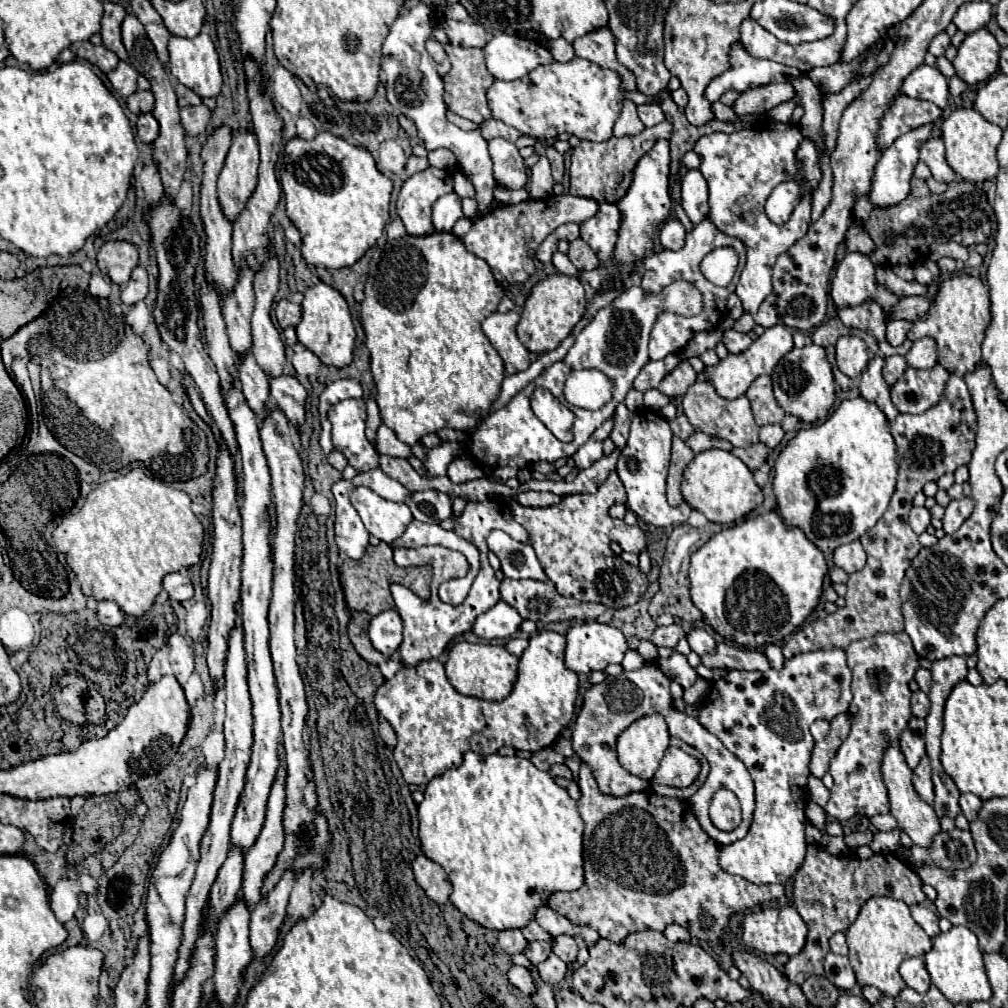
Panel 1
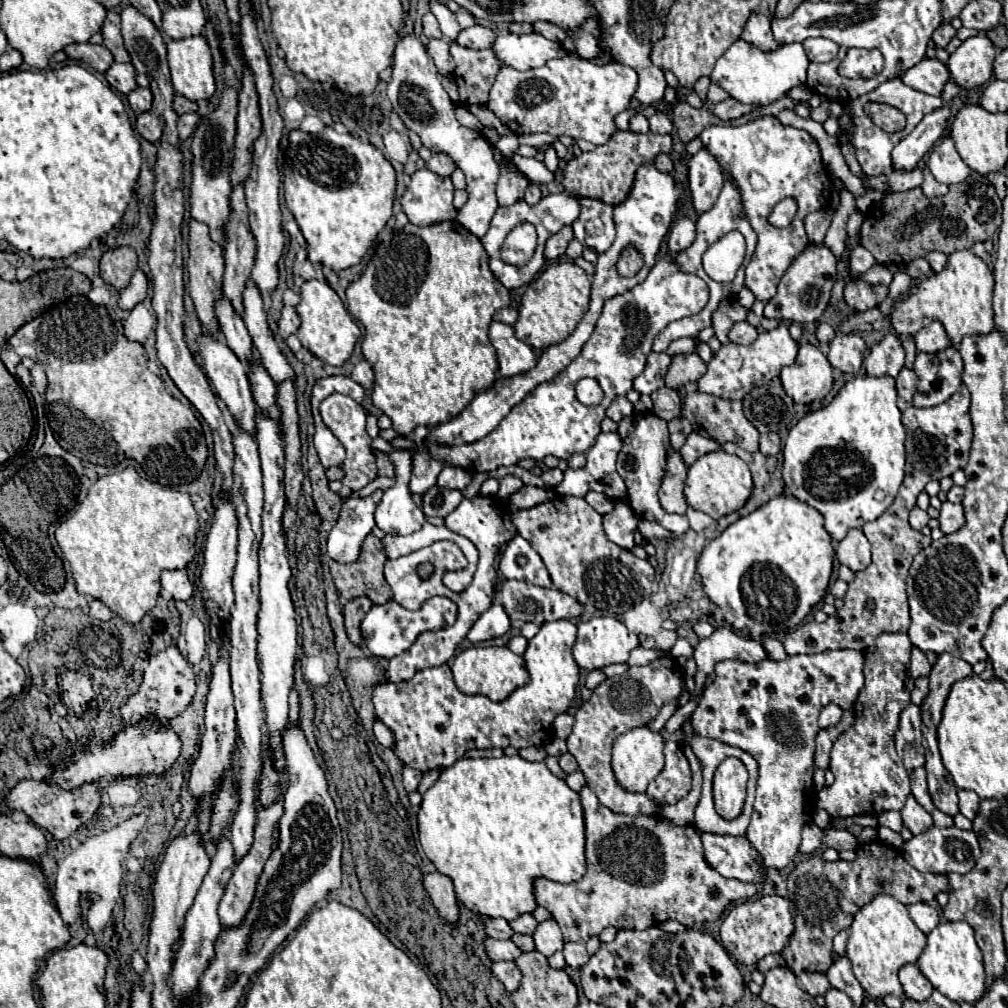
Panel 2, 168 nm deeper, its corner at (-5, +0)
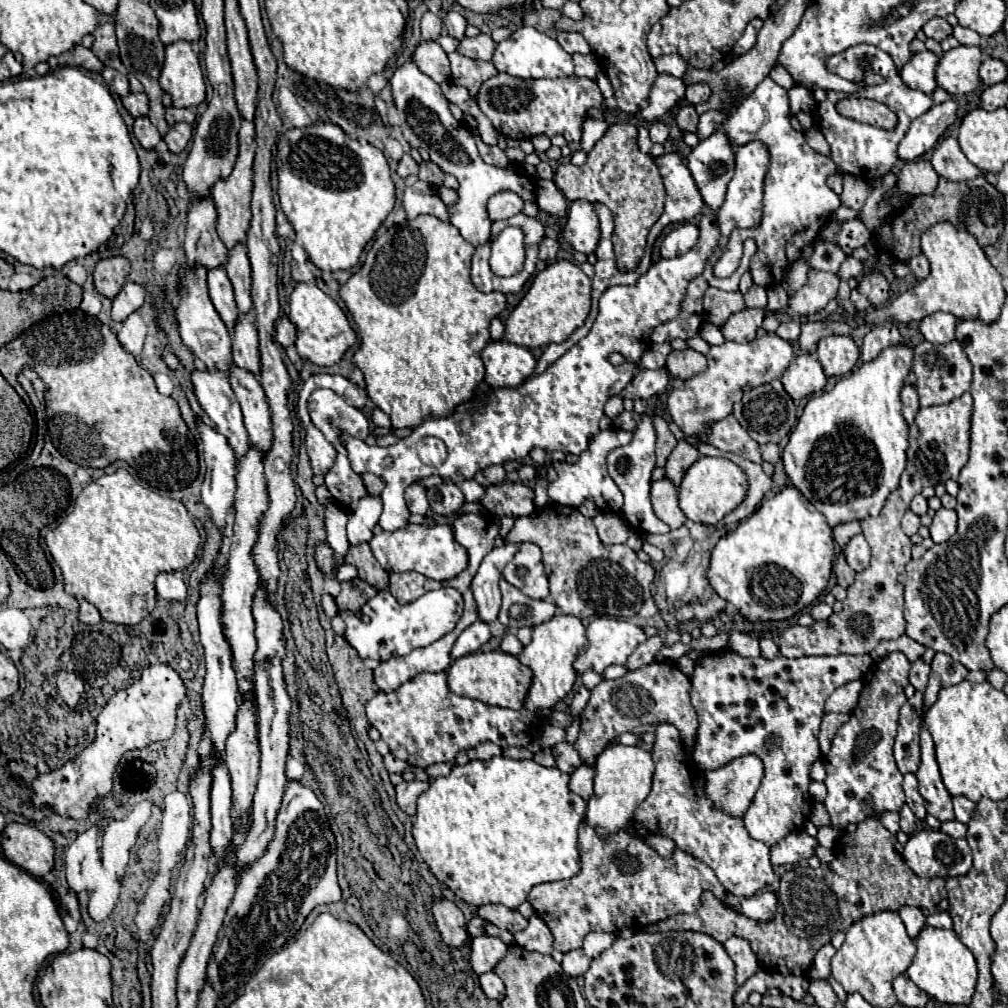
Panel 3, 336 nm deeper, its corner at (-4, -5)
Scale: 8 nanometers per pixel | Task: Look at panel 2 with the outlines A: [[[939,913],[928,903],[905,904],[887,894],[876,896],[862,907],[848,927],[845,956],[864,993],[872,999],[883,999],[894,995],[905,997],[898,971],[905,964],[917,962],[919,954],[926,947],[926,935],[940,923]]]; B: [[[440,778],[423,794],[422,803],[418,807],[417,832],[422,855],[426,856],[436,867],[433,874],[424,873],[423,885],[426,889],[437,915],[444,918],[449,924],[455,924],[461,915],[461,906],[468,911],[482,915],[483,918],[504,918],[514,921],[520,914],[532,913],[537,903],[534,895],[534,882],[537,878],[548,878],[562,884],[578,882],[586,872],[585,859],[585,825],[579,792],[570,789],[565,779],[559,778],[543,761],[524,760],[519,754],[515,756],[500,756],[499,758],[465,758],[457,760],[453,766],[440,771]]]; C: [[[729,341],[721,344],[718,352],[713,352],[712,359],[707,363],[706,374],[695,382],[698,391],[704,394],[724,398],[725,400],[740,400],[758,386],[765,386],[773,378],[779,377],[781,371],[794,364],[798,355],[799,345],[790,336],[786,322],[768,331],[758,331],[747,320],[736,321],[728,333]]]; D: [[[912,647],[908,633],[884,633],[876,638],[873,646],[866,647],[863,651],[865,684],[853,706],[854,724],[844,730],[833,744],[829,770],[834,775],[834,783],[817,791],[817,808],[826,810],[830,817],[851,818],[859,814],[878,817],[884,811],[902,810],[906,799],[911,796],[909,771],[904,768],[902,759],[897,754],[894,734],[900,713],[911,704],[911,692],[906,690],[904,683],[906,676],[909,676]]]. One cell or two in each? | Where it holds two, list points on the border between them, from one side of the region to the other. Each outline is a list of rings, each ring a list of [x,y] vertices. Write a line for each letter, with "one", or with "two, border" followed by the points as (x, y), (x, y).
A: two, border (907, 907), (909, 917), (925, 935)
B: two, border (436, 871), (443, 873), (451, 881), (460, 906)
C: two, border (760, 331), (750, 343), (742, 344), (729, 341)
D: one

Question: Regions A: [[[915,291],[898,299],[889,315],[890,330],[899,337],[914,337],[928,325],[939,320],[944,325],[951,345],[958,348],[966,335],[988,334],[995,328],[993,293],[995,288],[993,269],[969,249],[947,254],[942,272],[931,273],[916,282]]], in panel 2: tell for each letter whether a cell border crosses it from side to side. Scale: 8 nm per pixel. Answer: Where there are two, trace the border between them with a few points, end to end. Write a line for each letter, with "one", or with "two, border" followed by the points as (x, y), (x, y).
A: one

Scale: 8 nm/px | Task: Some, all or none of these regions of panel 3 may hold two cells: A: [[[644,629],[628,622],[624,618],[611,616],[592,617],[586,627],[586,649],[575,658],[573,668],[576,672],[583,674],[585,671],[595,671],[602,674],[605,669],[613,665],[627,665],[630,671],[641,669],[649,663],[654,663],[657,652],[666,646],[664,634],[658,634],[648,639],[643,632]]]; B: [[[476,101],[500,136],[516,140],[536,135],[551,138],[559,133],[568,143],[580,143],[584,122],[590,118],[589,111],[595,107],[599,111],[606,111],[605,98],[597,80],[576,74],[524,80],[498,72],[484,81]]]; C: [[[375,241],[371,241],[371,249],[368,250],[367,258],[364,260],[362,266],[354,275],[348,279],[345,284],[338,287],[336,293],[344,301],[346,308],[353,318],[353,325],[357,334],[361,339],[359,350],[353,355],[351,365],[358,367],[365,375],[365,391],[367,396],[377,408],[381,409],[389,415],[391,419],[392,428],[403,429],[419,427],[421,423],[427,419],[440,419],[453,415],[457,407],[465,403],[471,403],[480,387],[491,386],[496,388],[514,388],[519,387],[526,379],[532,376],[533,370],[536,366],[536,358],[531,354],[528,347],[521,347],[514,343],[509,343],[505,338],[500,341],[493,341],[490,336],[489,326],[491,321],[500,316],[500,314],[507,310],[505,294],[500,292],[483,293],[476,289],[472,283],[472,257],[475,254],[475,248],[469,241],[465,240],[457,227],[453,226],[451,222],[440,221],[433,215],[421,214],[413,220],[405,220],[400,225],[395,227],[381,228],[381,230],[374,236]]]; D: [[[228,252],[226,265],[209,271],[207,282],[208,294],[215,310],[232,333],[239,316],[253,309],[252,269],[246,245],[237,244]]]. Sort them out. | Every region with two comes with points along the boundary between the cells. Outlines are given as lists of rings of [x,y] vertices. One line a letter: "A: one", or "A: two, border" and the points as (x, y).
A: two, border (647, 639), (630, 653), (625, 663)
B: one
C: two, border (491, 339), (480, 353), (480, 359), (485, 370), (484, 384)
D: two, border (224, 265), (225, 272), (232, 286), (235, 304), (240, 314)

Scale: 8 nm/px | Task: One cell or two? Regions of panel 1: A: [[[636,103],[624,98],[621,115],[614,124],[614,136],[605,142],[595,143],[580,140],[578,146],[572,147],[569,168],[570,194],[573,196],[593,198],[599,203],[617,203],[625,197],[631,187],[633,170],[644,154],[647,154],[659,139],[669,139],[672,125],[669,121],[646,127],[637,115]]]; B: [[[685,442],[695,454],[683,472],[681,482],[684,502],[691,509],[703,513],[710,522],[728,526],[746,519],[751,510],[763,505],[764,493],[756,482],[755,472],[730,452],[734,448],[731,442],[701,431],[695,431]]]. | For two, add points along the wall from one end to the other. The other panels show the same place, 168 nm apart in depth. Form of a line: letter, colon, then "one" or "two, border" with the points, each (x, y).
A: two, border (645, 126), (638, 133), (614, 136)
B: two, border (729, 451), (718, 447), (711, 447), (695, 455)

